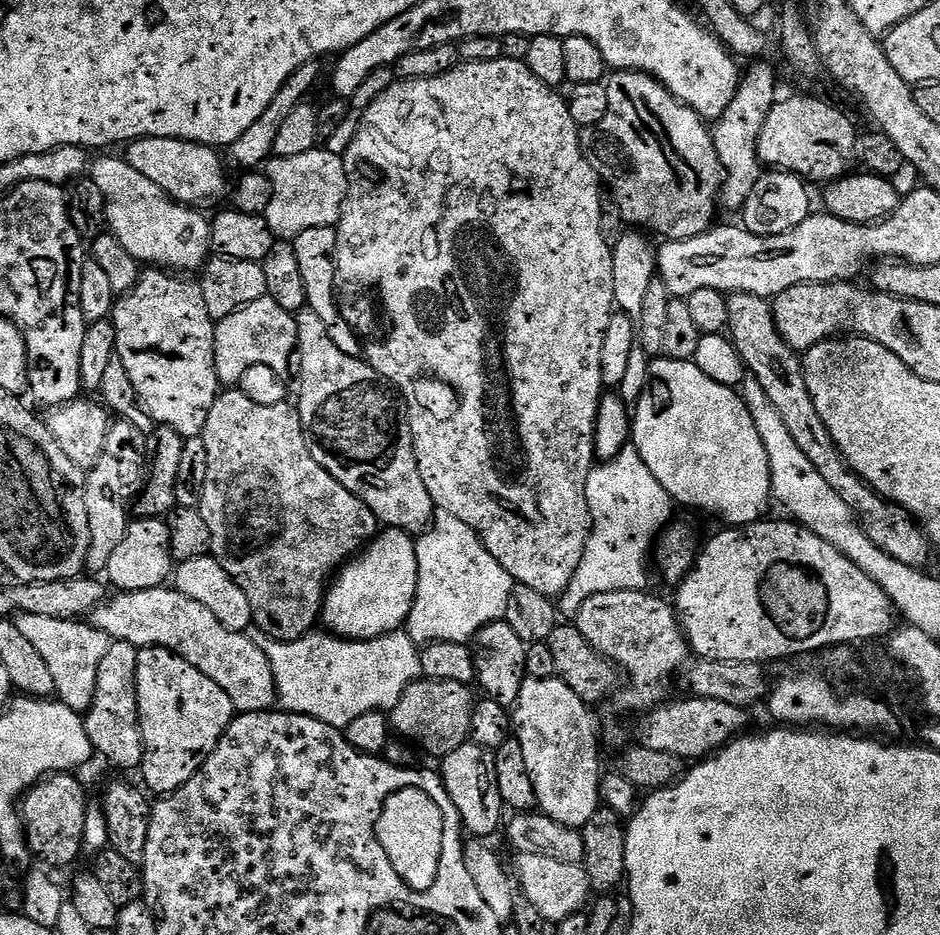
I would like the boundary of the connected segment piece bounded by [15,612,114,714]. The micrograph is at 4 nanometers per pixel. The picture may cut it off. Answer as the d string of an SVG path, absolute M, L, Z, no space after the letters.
M26 612L15 623L26 634L26 638L34 642L34 648L42 654L42 658L46 658L46 664L50 666L50 674L54 674L55 695L74 711L87 713L96 698L98 670L102 658L106 658L114 642L112 637L101 628L96 628L90 622L80 618L63 620L46 614Z

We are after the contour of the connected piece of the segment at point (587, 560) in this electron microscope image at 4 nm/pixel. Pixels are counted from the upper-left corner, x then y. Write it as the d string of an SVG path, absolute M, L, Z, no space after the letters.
M626 446L614 459L603 461L599 466L593 467L586 482L586 498L592 511L592 533L570 586L558 600L559 611L568 618L575 617L586 598L594 598L594 594L606 594L614 590L638 592L647 589L648 555L651 552L653 555L658 537L673 519L674 497L664 488L647 465L643 454L635 446Z

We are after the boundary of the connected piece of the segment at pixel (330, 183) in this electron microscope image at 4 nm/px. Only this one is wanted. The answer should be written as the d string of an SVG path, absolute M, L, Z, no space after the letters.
M317 146L306 154L276 156L267 161L266 175L272 179L274 195L266 219L277 237L294 238L302 234L302 230L314 230L314 226L339 225L350 195L349 165L341 153L340 156Z

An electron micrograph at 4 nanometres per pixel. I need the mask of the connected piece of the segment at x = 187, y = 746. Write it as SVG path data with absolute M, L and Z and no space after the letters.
M142 648L139 654L136 693L140 699L140 725L144 731L142 773L149 793L171 794L200 772L208 755L223 738L224 731L232 725L232 699L218 682L169 648Z

